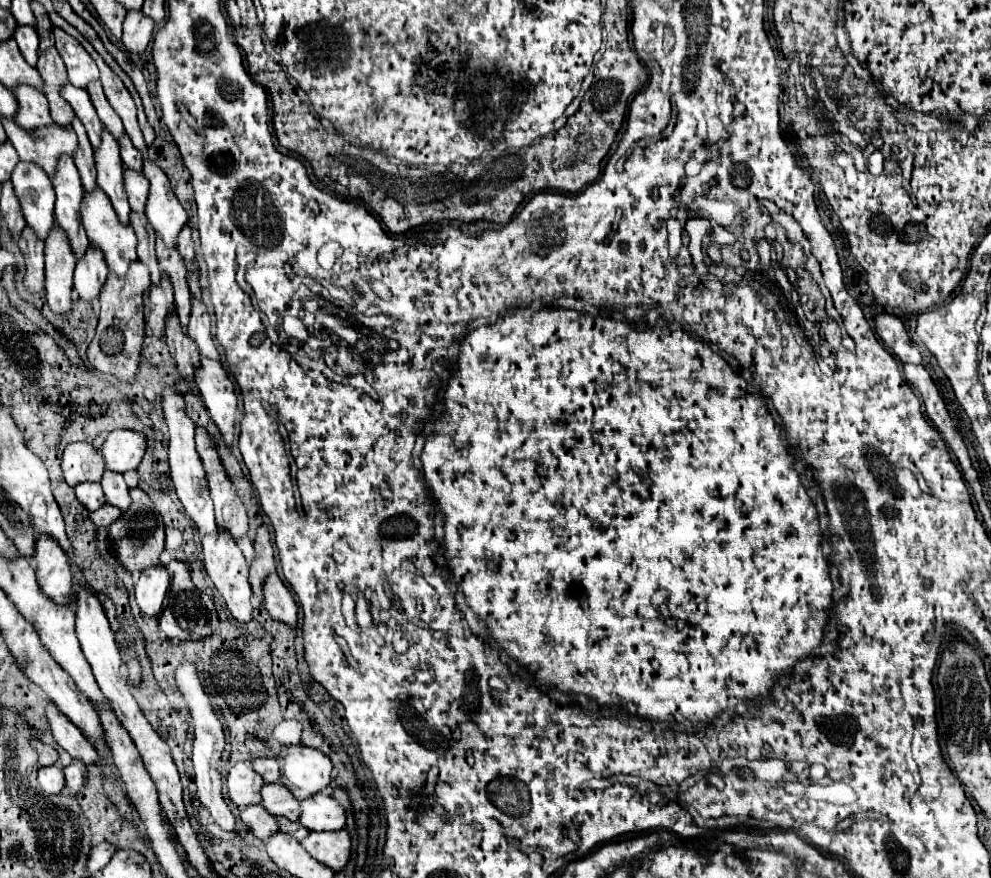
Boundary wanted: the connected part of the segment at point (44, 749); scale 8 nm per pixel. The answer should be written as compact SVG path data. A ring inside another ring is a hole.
M33 741L33 747L35 747L37 755L39 755L39 765L41 767L47 767L47 765L57 763L57 751L51 745L45 745L41 741Z

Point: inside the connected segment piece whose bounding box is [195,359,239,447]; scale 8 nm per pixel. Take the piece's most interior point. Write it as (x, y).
(218, 391)

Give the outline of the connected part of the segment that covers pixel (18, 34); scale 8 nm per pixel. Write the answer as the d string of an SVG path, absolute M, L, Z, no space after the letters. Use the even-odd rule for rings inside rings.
M19 25L19 27L15 29L13 39L17 41L17 45L19 45L21 55L25 57L25 61L27 61L29 65L33 65L33 67L35 67L37 57L39 57L39 53L37 53L37 47L39 47L39 37L37 37L35 27Z

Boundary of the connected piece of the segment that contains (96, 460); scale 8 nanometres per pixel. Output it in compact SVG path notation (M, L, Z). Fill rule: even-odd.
M71 443L63 453L61 469L63 479L71 487L85 481L99 481L103 475L103 457L93 445Z

